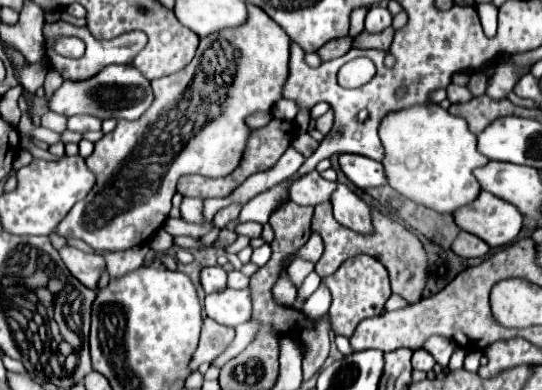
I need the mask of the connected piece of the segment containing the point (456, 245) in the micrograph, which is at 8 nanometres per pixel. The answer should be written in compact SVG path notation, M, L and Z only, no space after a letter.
M460 231L452 243L452 251L456 255L468 259L468 257L484 257L490 251L490 247L480 237L474 237L472 233Z

